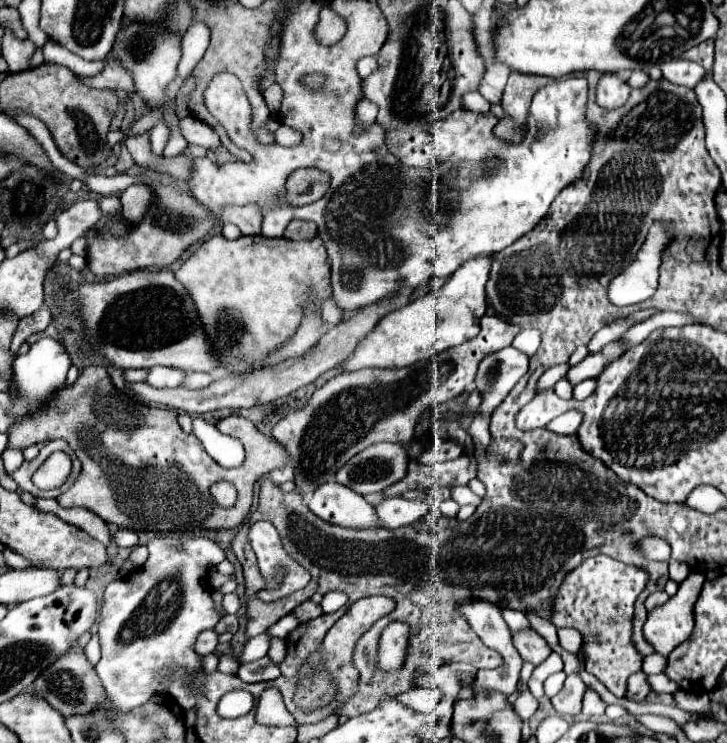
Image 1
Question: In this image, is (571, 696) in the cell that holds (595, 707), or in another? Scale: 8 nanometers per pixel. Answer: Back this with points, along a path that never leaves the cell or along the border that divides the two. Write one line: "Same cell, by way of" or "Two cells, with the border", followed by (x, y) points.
Two cells, with the border (579, 718), (582, 708), (582, 699), (584, 698), (586, 687)

